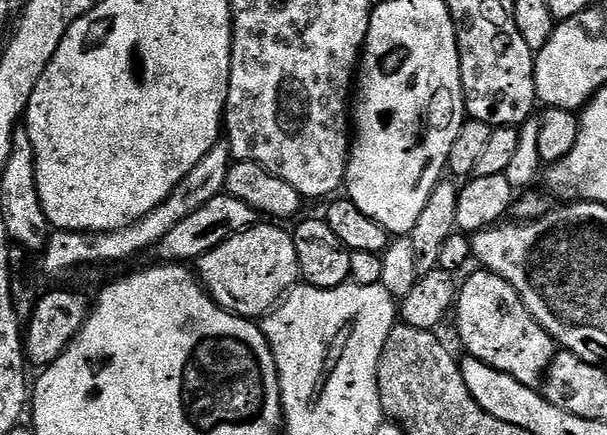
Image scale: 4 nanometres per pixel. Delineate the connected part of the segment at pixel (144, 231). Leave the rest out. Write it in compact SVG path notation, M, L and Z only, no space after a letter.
M217 143L206 156L170 191L170 195L161 205L156 205L145 217L139 217L134 223L122 227L118 231L109 233L75 233L65 229L53 232L42 250L44 256L44 269L52 277L60 277L67 269L80 269L83 265L112 265L115 261L124 261L135 253L146 249L151 250L174 227L182 223L186 215L194 215L202 203L210 203L218 194L225 192L224 184L230 164L230 150L227 144Z

